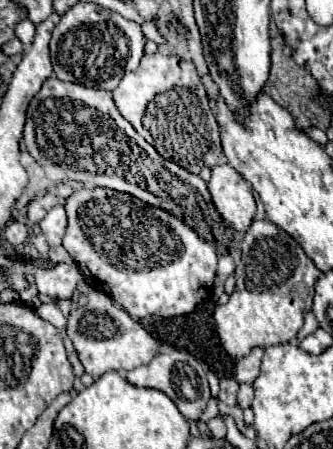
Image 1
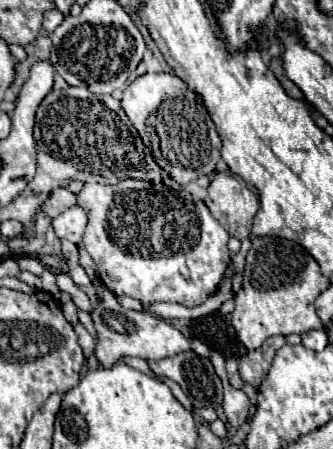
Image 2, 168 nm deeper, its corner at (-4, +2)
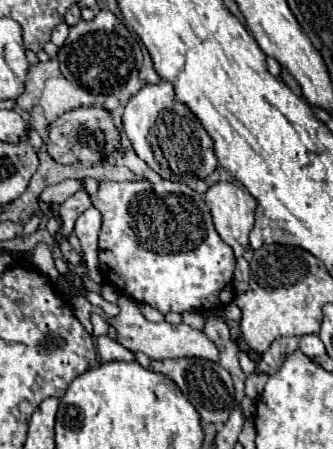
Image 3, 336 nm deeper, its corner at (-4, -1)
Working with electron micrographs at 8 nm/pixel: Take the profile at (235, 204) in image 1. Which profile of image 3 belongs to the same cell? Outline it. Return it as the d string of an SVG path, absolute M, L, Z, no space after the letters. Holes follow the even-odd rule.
M231 181L209 187L205 201L211 209L219 237L233 249L235 259L239 259L249 243L257 201L249 195L249 191L237 187Z

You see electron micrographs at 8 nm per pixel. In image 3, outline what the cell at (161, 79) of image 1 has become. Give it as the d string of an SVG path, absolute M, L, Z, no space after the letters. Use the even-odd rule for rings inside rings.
M167 81L145 85L129 99L123 113L123 129L139 159L143 159L163 179L177 183L207 179L219 165L213 151L213 139L191 109L175 99L173 85Z

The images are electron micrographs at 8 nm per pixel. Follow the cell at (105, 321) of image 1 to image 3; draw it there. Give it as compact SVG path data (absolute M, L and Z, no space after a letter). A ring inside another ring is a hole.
M125 297L125 305L121 305L119 315L113 317L109 323L117 331L117 343L121 343L125 349L133 353L145 353L149 359L157 359L157 361L179 359L179 357L199 357L199 359L209 359L209 361L219 359L217 347L207 339L205 333L191 329L185 323L179 323L179 325L171 325L167 321L151 323L139 313L137 301L131 297Z

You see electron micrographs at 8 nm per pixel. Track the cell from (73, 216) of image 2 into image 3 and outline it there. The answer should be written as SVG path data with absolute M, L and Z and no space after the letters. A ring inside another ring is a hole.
M89 207L75 221L75 235L83 249L88 275L95 283L102 283L104 280L103 274L99 271L99 261L97 261L99 229L101 229L101 213L95 207Z

